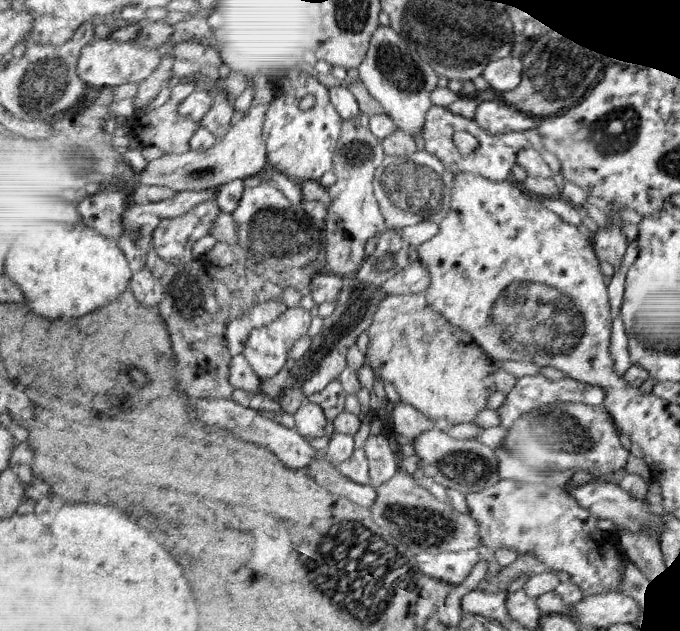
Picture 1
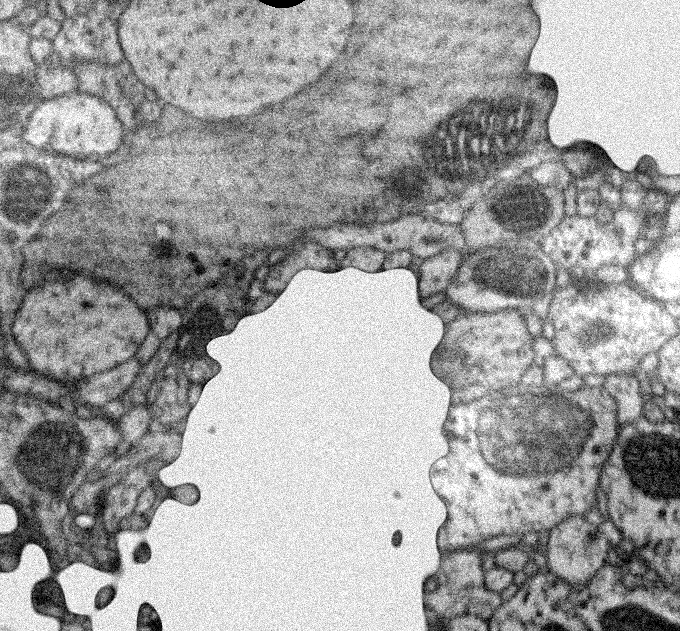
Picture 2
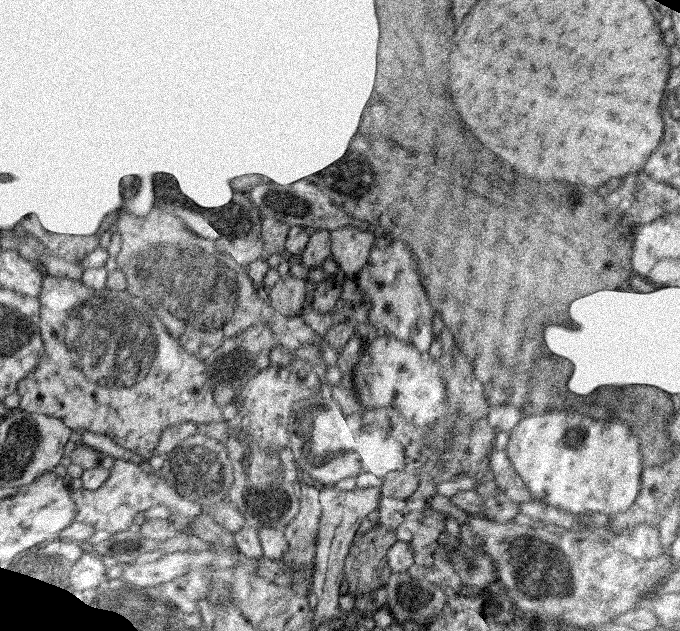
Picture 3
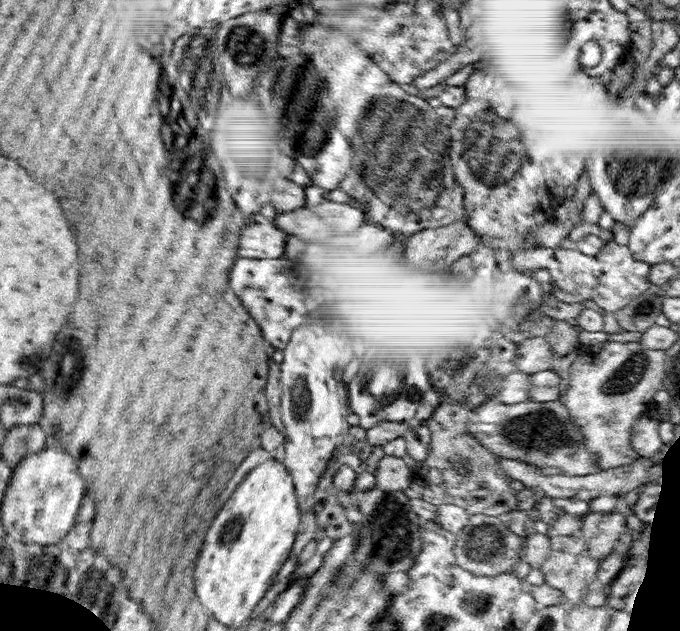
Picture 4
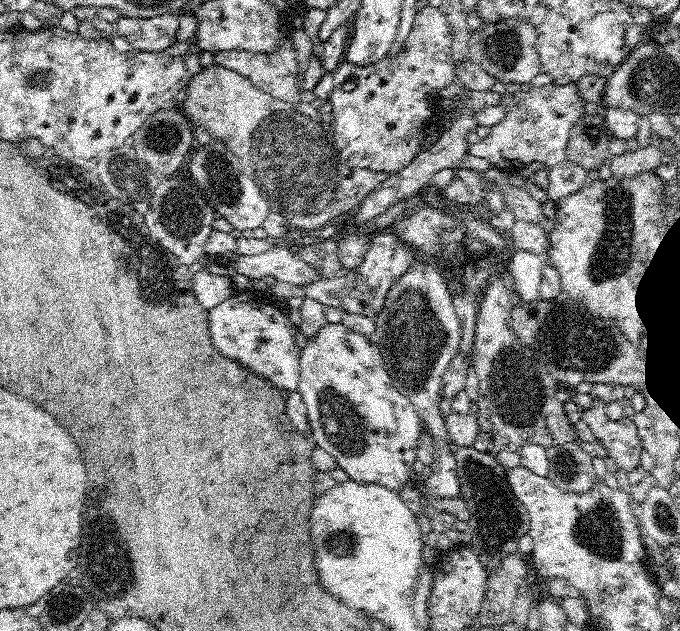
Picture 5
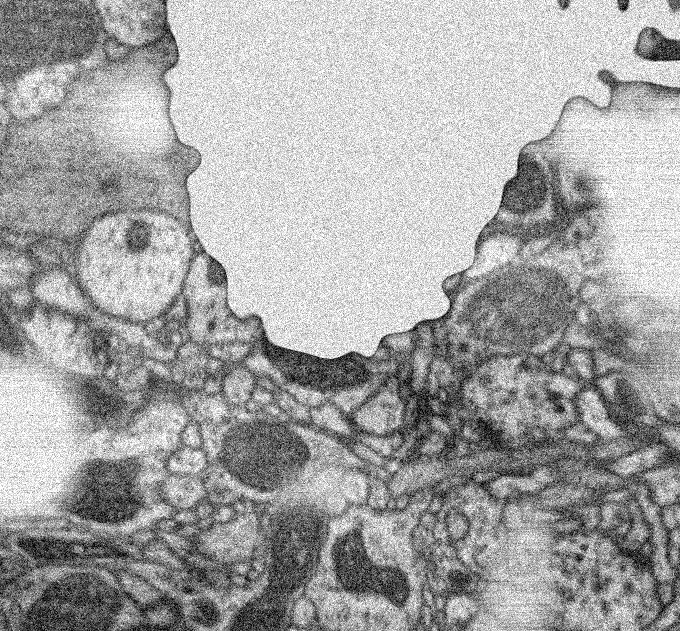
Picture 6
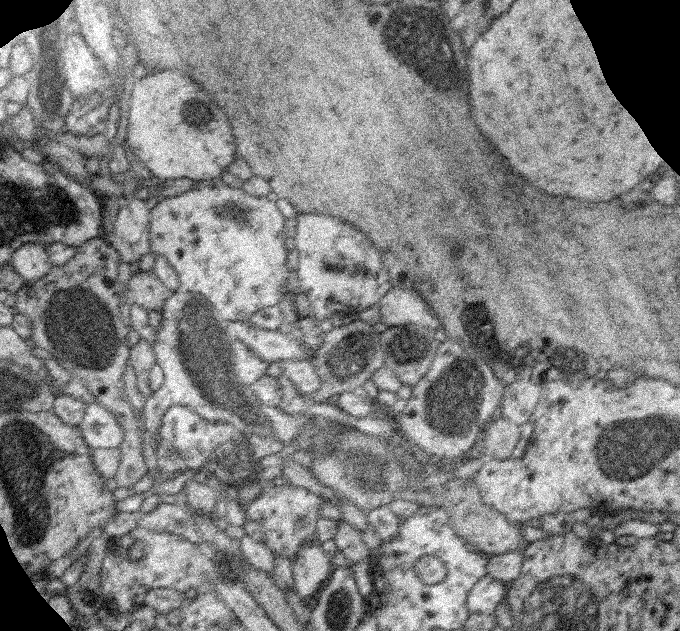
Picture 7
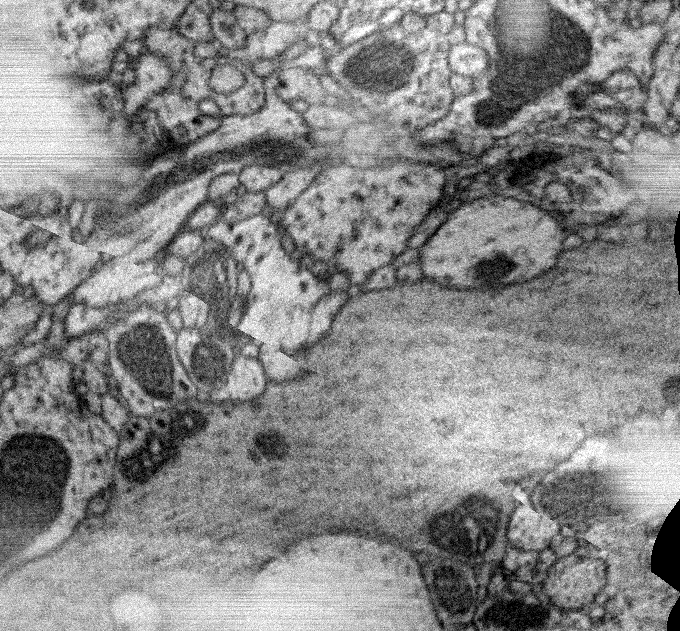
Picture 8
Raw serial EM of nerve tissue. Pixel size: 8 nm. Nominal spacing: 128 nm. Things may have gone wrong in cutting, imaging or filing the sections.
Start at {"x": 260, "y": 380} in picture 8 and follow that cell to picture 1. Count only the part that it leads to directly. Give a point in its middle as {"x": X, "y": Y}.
{"x": 311, "y": 420}

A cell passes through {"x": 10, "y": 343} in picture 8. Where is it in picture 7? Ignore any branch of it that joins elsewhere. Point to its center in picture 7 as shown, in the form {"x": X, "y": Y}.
{"x": 492, "y": 535}

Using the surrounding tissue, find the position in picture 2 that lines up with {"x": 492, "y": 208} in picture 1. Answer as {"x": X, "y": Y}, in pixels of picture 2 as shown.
{"x": 465, "y": 526}

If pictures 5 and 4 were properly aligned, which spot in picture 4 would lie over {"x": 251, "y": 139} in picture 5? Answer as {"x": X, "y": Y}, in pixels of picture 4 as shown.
{"x": 352, "y": 99}

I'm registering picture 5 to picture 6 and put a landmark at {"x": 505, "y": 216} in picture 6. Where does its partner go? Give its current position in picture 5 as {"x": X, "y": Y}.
{"x": 212, "y": 204}

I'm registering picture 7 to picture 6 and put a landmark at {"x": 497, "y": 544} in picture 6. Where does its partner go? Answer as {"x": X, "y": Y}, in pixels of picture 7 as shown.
{"x": 136, "y": 598}

